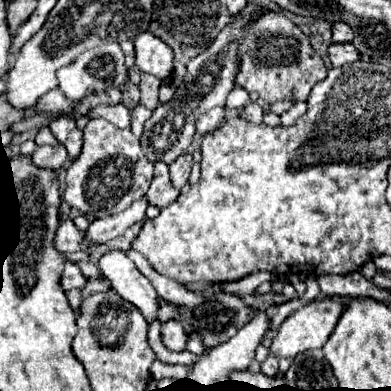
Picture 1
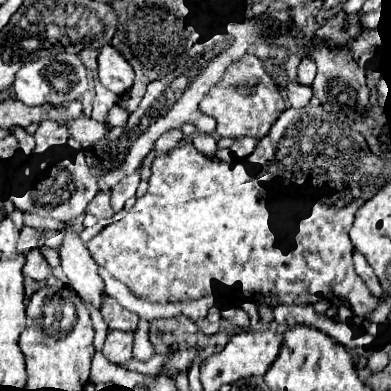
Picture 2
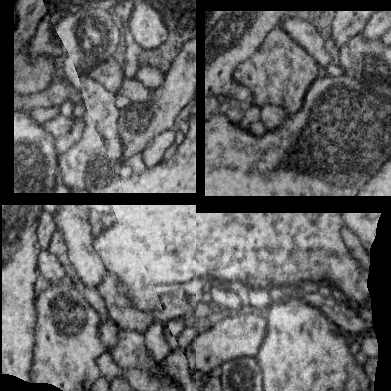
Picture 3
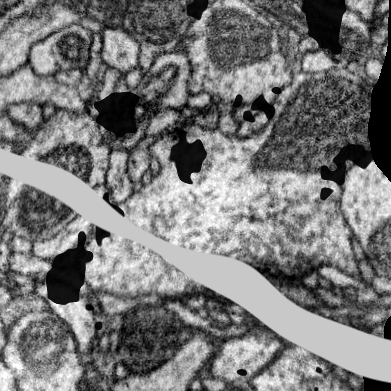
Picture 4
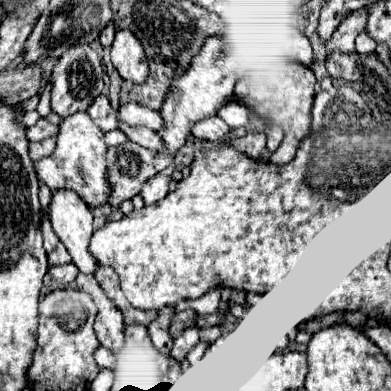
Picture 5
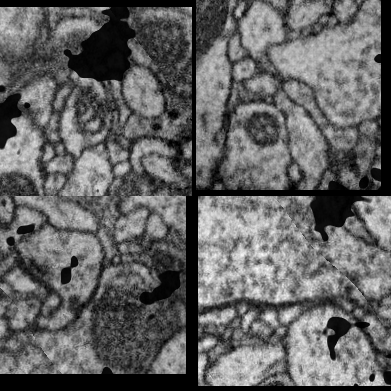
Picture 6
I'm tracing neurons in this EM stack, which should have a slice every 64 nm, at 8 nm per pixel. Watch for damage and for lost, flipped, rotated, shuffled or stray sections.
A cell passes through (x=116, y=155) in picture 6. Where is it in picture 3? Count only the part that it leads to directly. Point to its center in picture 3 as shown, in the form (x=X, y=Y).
(x=110, y=74)

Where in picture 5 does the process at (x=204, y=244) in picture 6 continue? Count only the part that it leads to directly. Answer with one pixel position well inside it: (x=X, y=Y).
(x=234, y=223)

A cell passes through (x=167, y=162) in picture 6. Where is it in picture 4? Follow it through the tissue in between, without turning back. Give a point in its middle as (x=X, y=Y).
(x=24, y=86)

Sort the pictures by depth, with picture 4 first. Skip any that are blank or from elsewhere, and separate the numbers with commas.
4, 1, 2, 3, 5, 6

